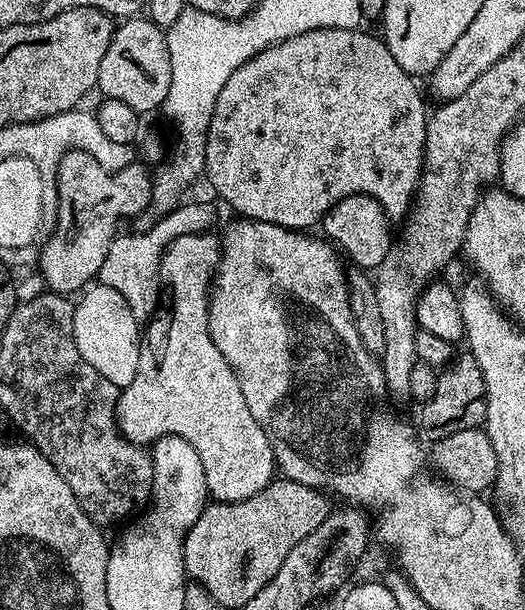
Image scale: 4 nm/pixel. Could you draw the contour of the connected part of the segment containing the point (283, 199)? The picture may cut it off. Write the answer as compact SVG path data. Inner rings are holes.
M327 28L303 32L299 36L291 36L287 40L268 46L253 58L247 59L242 66L235 68L223 84L223 92L219 92L219 100L215 100L215 112L211 116L211 128L207 132L207 160L205 174L213 185L213 190L233 210L238 210L240 217L255 222L273 222L277 226L285 226L298 232L308 231L322 221L327 209L328 200L346 198L352 194L366 194L384 208L390 219L397 220L405 213L410 213L415 202L415 195L421 185L421 172L425 168L425 124L427 109L421 94L417 91L414 79L399 64L395 64L395 56L386 48L384 41L373 34L364 34L364 29L344 30L343 28Z

